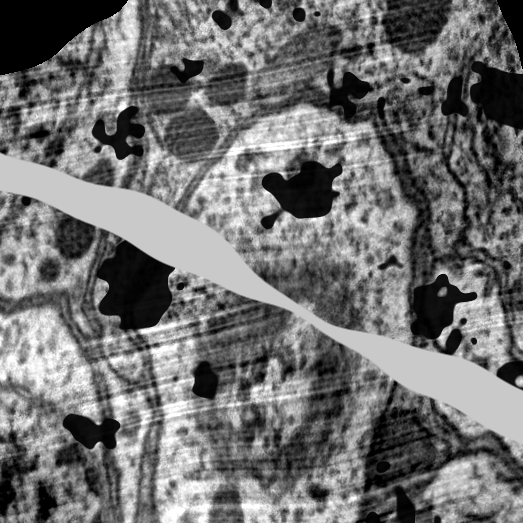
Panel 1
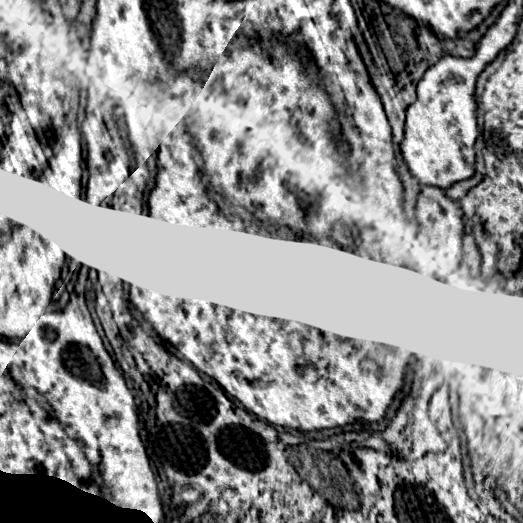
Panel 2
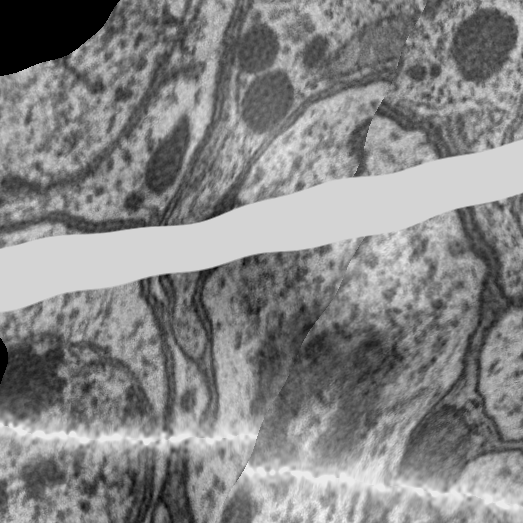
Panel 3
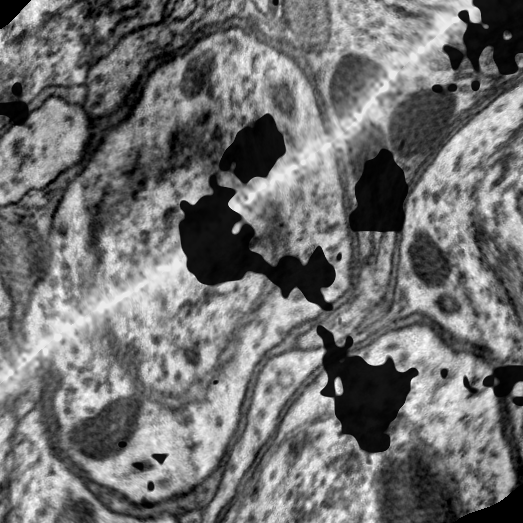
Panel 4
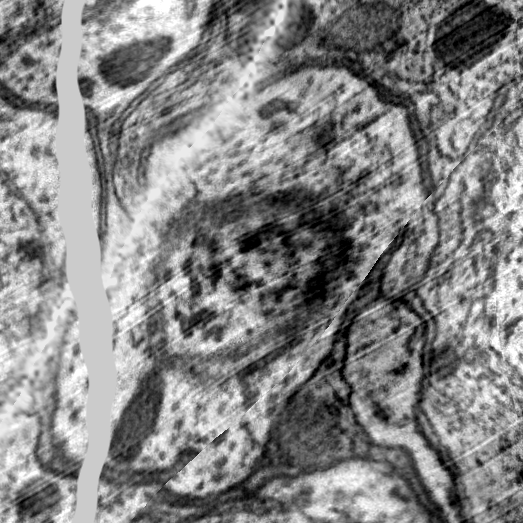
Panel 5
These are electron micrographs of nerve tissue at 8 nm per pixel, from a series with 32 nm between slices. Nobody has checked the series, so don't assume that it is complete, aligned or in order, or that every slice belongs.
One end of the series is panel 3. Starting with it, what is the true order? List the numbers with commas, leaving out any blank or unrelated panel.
3, 1, 5, 2, 4

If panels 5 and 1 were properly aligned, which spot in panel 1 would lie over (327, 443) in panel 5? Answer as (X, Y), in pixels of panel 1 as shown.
(429, 457)

